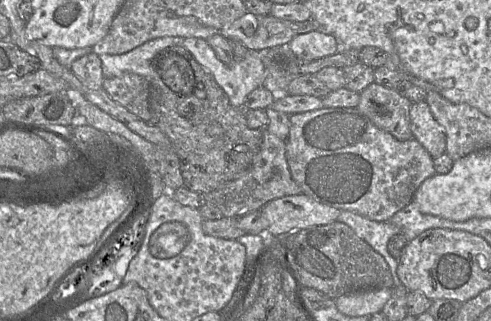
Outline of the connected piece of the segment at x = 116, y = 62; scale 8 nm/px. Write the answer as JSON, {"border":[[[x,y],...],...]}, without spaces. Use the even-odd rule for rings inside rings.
{"border":[[[164,36],[151,39],[123,54],[101,54],[99,58],[104,78],[135,73],[143,76],[150,86],[152,75],[154,75],[154,56],[169,46],[183,45],[183,41],[183,37]]]}

